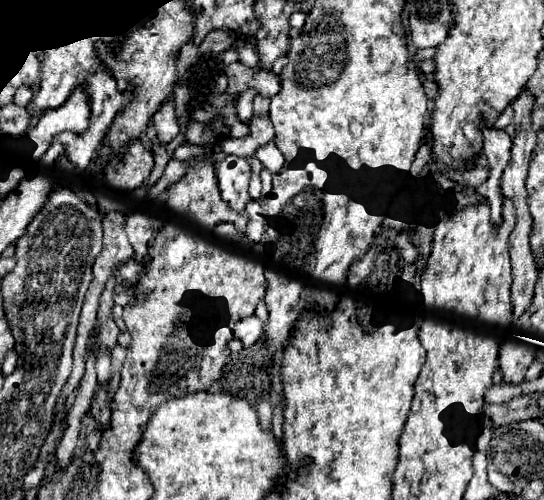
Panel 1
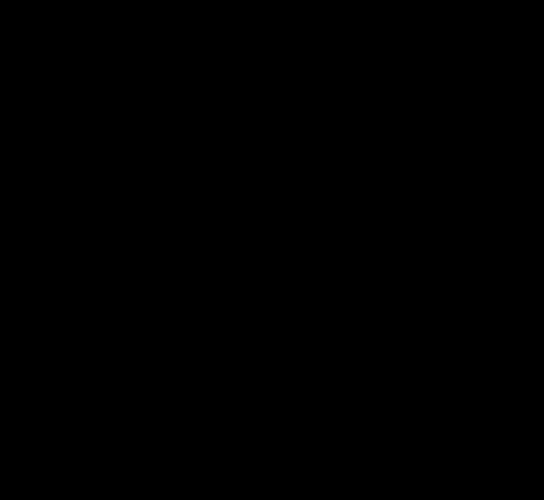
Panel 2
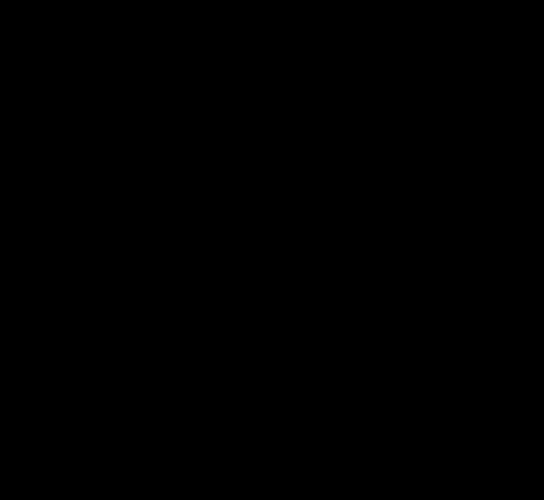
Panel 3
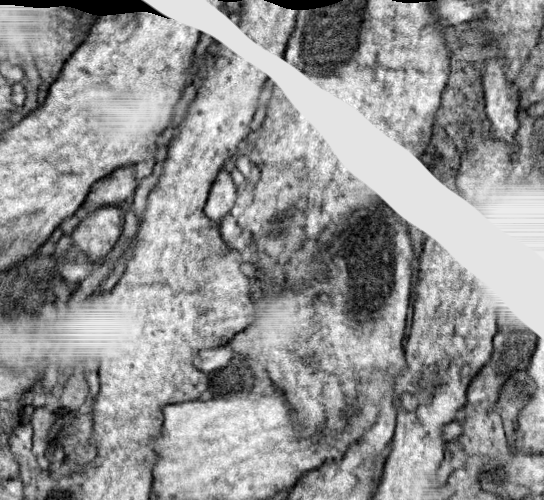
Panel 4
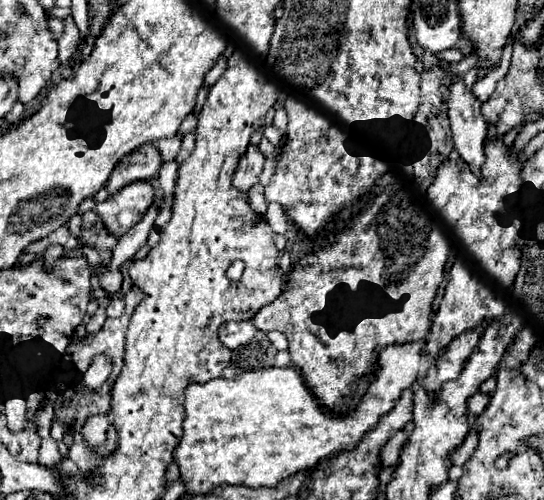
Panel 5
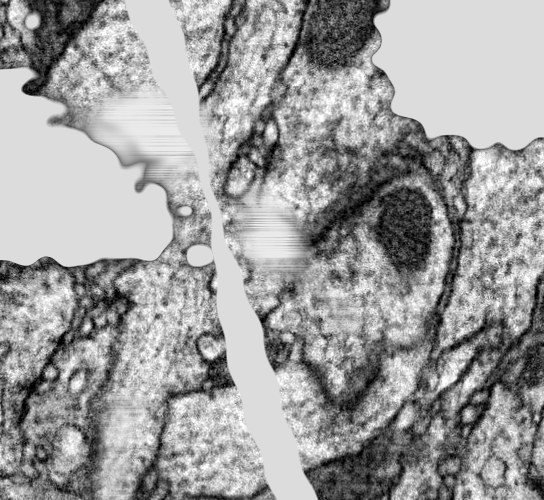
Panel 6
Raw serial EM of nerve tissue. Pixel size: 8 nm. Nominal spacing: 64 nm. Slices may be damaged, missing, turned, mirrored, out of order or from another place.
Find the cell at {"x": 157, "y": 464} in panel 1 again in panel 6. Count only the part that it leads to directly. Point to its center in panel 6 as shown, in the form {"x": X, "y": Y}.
{"x": 228, "y": 443}

